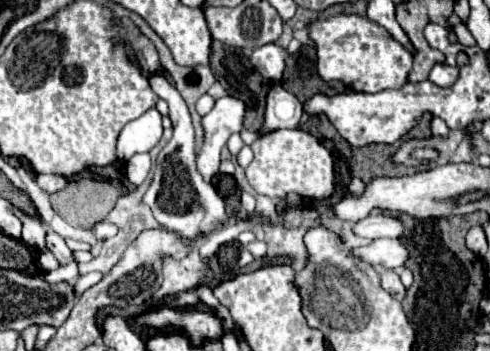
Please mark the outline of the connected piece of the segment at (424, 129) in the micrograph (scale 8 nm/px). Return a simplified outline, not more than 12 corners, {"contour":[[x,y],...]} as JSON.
{"contour":[[424,113],[407,136],[424,139],[431,135],[432,115]]}

